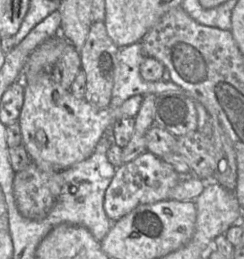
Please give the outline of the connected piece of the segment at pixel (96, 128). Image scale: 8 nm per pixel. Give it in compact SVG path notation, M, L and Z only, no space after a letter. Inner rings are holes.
M24 72L21 74L24 101L18 120L22 133L22 144L32 161L43 170L68 169L90 157L105 130L111 128L121 118L134 118L143 99L143 96L134 95L119 107L99 109L91 105L86 99L74 97L70 90L64 89L57 84L50 73L40 73L35 78L26 78L23 75Z

